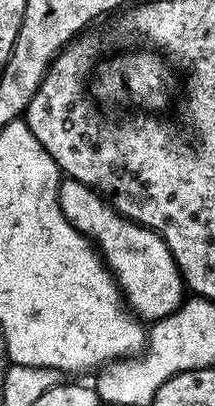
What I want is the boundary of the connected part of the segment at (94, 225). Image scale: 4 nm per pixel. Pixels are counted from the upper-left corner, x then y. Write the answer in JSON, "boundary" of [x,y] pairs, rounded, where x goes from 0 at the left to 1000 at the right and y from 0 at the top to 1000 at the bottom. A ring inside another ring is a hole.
{"boundary":[[[326,438],[274,456],[274,495],[302,537],[405,584],[479,635],[479,648],[553,700],[595,759],[670,793],[716,793],[805,773],[860,736],[851,677],[767,596],[712,567],[586,542],[414,458]]]}

